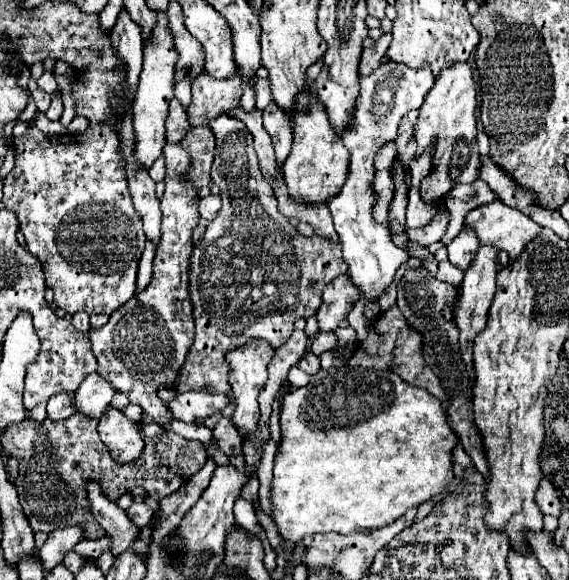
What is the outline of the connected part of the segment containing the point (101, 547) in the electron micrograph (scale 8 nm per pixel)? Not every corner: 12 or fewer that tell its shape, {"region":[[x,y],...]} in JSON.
{"region":[[110,537],[98,541],[82,539],[74,551],[82,557],[96,559],[110,549]]}

